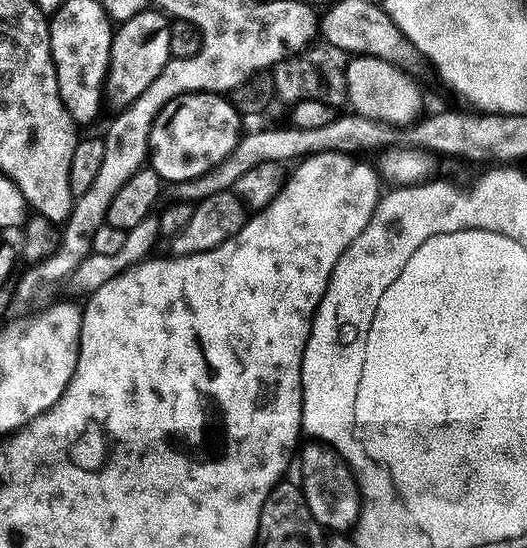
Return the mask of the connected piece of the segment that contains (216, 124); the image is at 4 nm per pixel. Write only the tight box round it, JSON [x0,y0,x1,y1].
[149,92,241,182]

